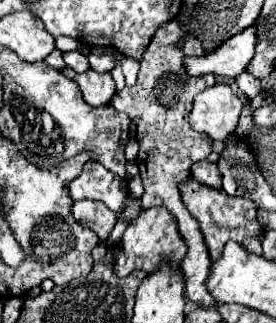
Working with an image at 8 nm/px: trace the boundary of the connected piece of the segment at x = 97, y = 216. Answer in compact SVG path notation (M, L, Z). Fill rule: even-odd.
M78 200L72 204L72 216L78 224L94 230L100 238L100 242L106 242L114 224L116 214L102 202L96 200Z

